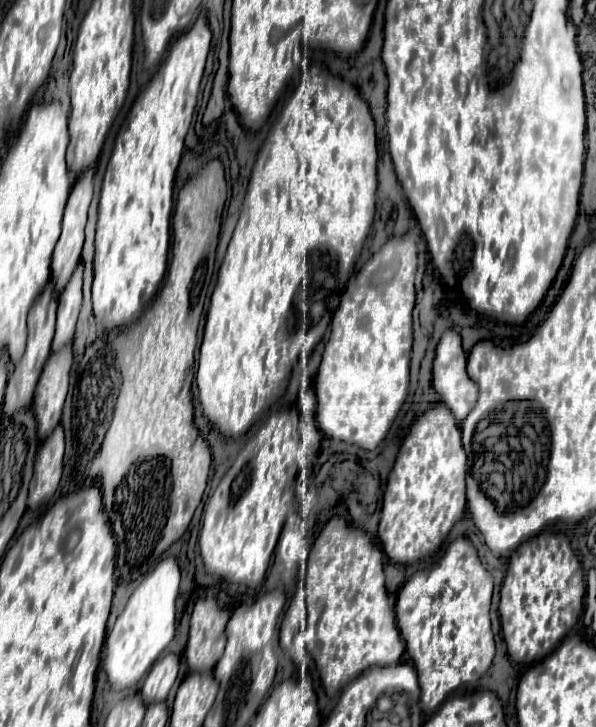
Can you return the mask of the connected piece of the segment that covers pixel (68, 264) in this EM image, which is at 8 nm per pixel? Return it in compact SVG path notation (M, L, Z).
M93 169L85 171L67 201L65 215L63 215L63 231L57 241L51 259L51 271L55 281L55 293L59 295L67 281L71 279L77 263L81 261L81 249L85 243L85 225L87 225L87 211L93 197Z

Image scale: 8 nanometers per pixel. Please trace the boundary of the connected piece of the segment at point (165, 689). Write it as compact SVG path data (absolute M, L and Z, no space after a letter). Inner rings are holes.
M173 653L161 657L159 663L155 663L155 667L151 667L151 671L147 673L145 683L139 691L143 703L151 705L165 701L177 679L177 673L179 673L179 657Z

